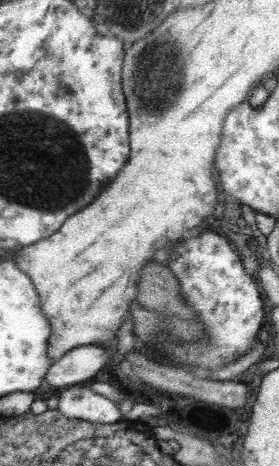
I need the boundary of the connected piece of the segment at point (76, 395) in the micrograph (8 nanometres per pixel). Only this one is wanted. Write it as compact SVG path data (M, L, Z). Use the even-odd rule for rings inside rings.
M87 384L65 387L59 394L57 410L67 418L113 424L122 419L115 403L89 390Z

